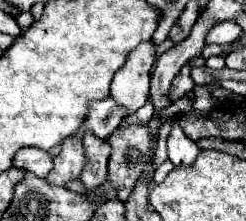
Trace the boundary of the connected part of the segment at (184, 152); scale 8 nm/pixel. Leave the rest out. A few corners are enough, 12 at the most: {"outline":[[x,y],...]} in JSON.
{"outline":[[173,122],[167,136],[169,160],[175,166],[189,166],[199,146]]}

